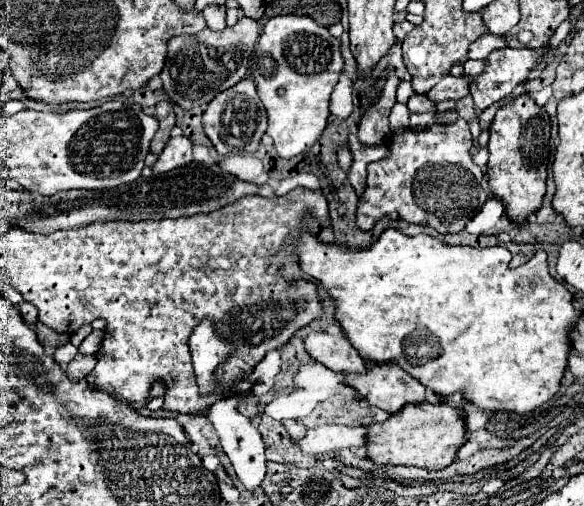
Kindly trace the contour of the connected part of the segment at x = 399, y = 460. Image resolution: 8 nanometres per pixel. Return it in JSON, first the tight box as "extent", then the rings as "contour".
{"extent":[367,402,465,470],"contour":[[[445,402],[407,404],[403,412],[389,416],[383,424],[371,424],[367,434],[367,456],[377,464],[403,464],[425,470],[441,470],[449,466],[459,448],[465,444],[463,412]]]}

